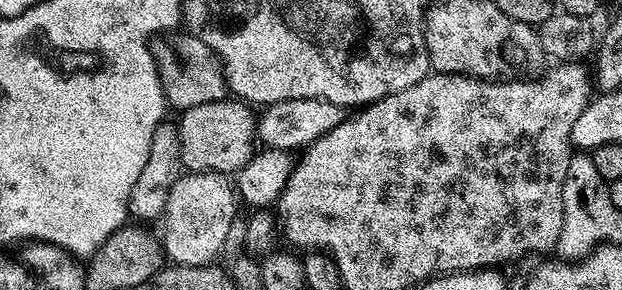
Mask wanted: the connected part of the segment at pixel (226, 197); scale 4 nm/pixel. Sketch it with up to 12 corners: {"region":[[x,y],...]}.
{"region":[[223,173],[182,175],[165,208],[174,265],[218,259],[238,198]]}

